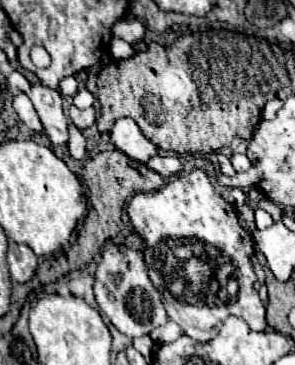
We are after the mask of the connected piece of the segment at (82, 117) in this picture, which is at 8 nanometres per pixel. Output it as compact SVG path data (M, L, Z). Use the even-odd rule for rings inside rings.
M70 106L70 108L68 108L68 114L70 114L72 124L74 124L78 130L86 130L86 128L90 128L90 126L94 124L94 120L96 120L96 112L94 112L94 108L78 110L76 106Z

